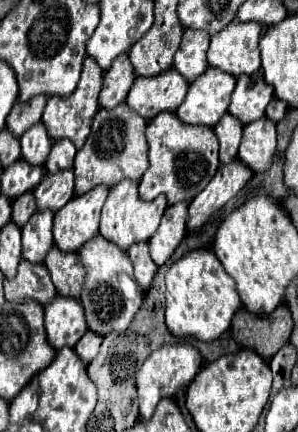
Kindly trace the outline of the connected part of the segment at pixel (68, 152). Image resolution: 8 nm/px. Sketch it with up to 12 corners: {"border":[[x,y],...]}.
{"border":[[58,139],[46,161],[46,173],[70,169],[76,147]]}

